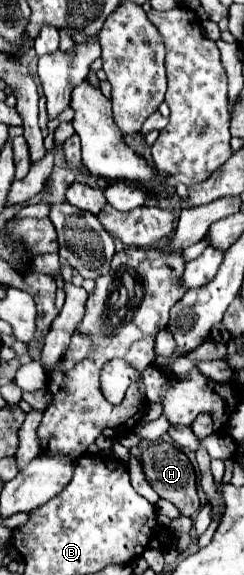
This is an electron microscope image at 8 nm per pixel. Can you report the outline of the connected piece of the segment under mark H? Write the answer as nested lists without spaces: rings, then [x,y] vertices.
[[[156,441],[150,443],[148,449],[144,449],[144,453],[140,455],[142,461],[142,469],[146,471],[146,477],[152,485],[152,489],[166,501],[174,503],[182,515],[194,515],[200,509],[200,499],[196,493],[196,475],[192,469],[192,463],[188,461],[188,457],[172,443],[168,441]]]

